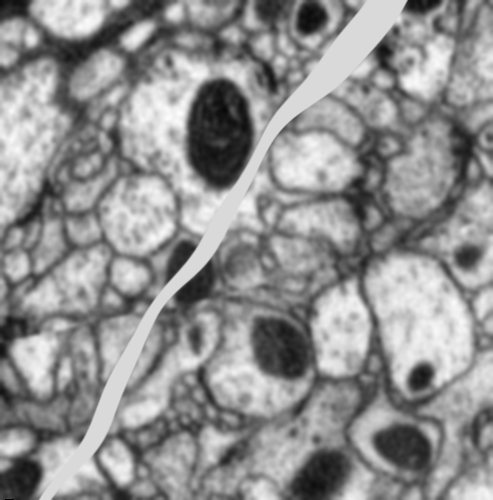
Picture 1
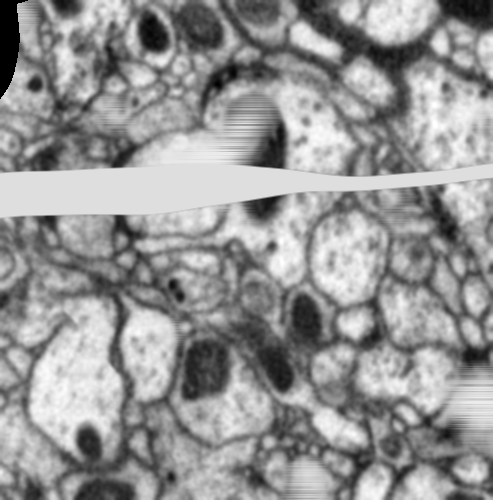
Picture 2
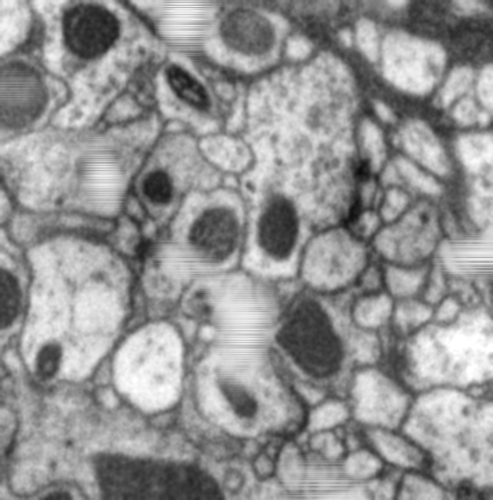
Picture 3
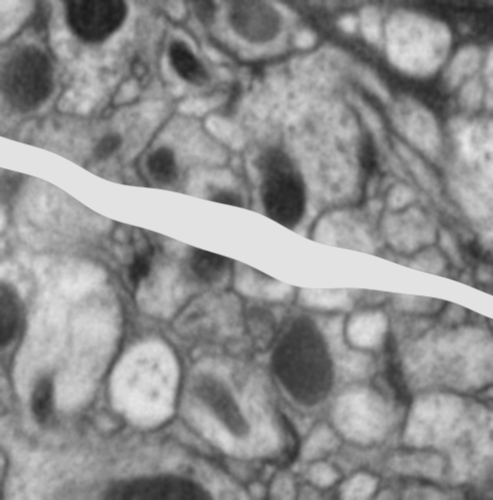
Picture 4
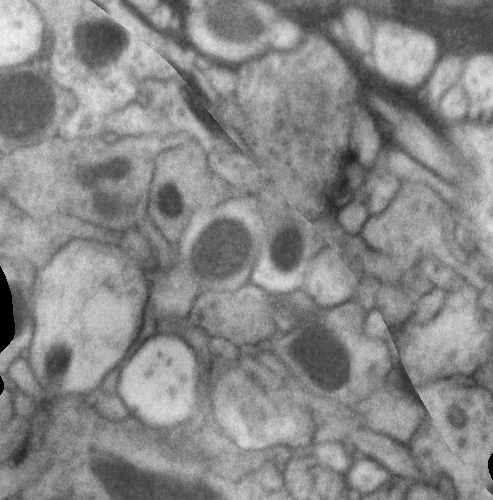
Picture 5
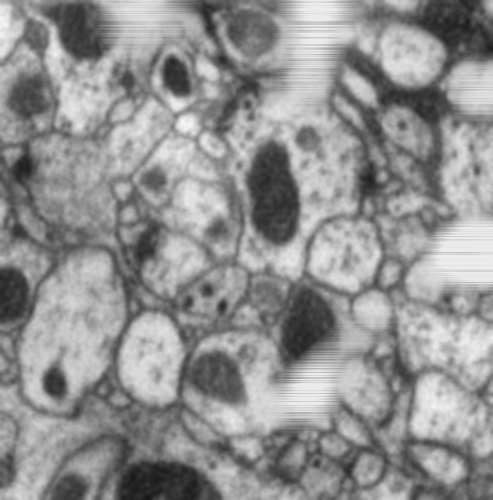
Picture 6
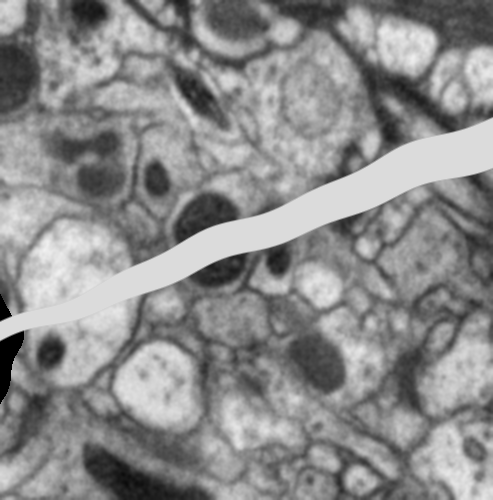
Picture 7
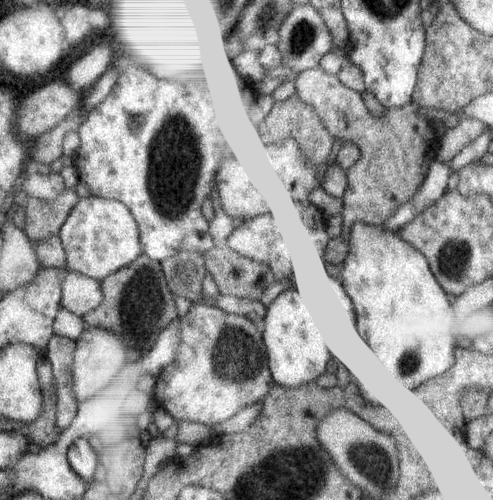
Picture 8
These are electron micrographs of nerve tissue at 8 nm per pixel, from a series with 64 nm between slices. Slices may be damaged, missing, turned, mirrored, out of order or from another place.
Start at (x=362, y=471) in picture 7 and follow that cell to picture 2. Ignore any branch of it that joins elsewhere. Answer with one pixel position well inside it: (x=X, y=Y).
(x=374, y=487)

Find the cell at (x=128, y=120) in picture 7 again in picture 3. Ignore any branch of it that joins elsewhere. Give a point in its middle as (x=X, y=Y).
(x=52, y=171)

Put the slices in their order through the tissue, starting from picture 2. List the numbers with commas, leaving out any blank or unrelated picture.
2, 1, 8, 6, 4, 3, 5, 7

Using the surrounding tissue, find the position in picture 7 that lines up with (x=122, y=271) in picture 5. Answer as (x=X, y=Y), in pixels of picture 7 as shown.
(x=108, y=249)

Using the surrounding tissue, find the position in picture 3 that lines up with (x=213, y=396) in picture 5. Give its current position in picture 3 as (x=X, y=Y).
(x=203, y=385)

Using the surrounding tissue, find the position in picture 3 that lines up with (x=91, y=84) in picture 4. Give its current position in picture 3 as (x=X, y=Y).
(x=86, y=102)

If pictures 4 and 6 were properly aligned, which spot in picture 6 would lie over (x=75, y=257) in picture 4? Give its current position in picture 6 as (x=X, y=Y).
(x=79, y=243)

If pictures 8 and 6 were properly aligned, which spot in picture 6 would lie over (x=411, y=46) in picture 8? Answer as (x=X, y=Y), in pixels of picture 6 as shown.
(x=60, y=81)

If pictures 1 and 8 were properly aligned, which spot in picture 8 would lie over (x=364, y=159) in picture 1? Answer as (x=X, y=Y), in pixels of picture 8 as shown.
(x=329, y=168)

